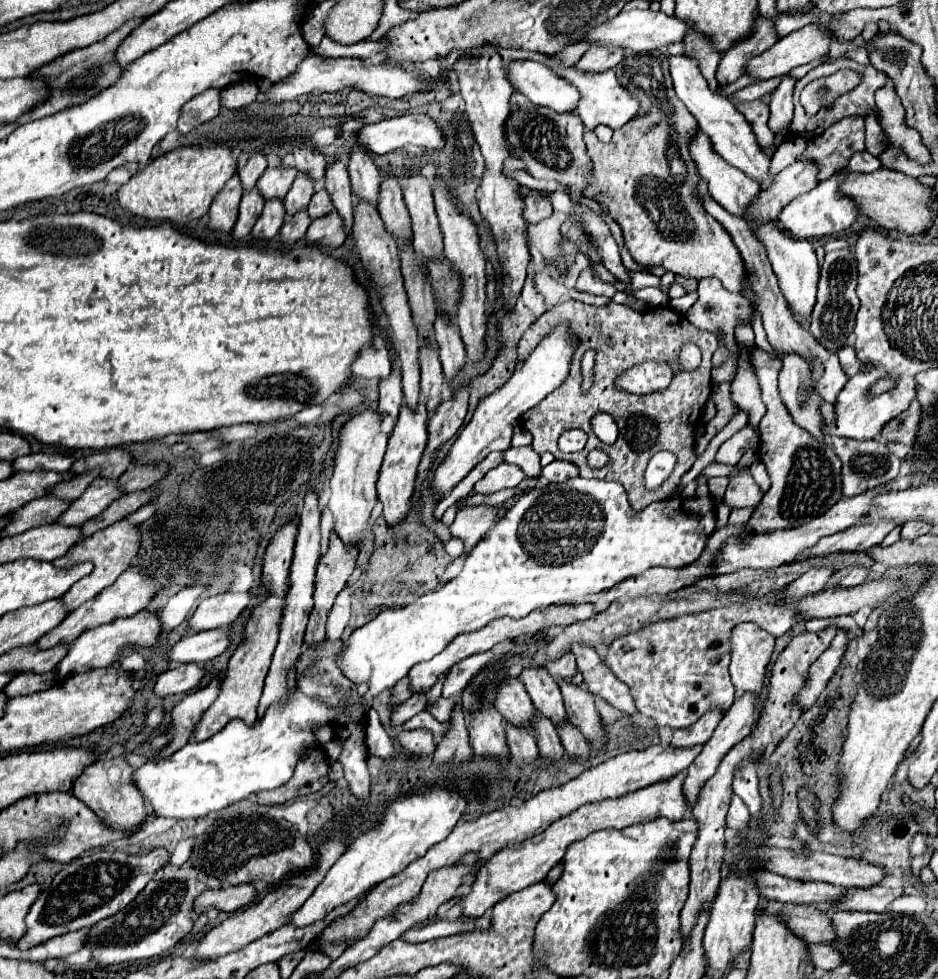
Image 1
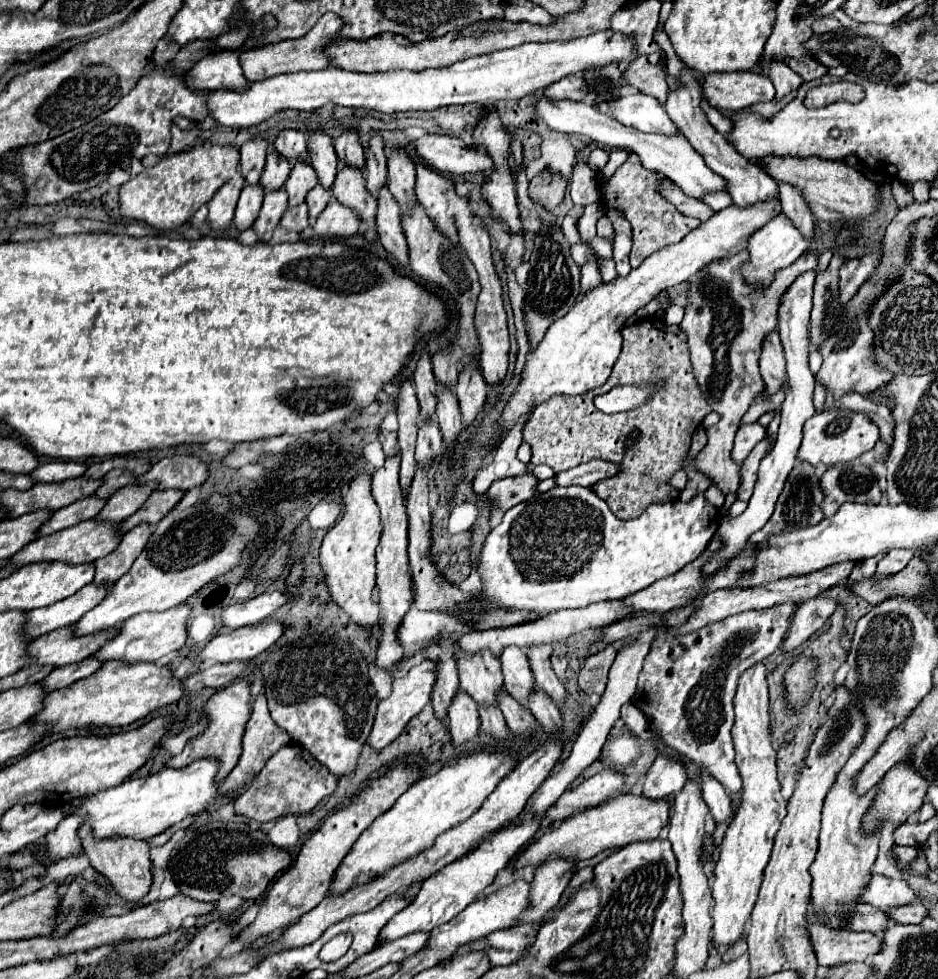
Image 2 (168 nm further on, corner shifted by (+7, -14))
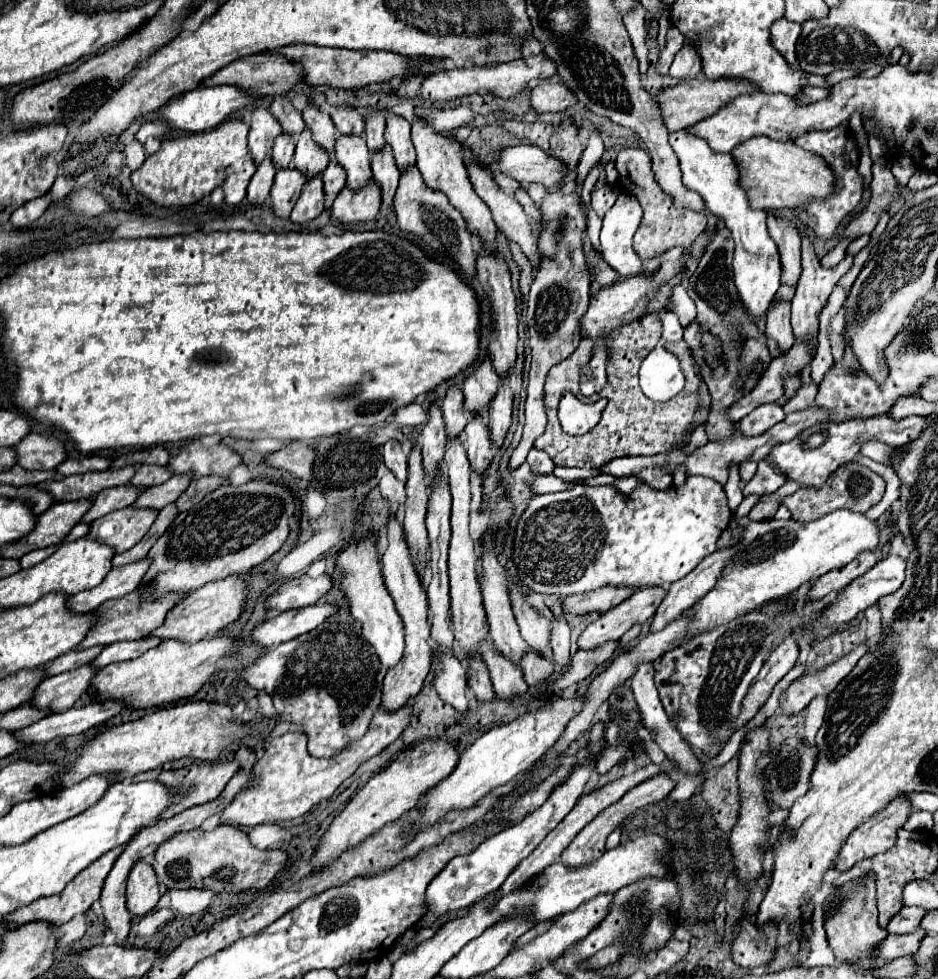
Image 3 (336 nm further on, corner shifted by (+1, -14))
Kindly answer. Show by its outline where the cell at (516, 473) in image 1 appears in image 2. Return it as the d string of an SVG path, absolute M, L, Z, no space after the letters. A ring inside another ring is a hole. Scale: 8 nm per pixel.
M527 471L525 475L519 477L507 477L495 481L485 495L491 503L491 509L507 511L513 505L521 503L523 499L531 499L535 495L535 487L537 479L531 475L531 471Z

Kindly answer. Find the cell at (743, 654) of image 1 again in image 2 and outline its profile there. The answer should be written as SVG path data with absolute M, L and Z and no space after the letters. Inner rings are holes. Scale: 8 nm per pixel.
M755 663L739 675L735 693L735 725L733 725L733 745L735 763L743 779L741 807L735 811L735 819L721 843L721 855L715 865L713 883L713 941L711 945L719 951L735 945L745 929L745 923L753 911L763 871L773 849L773 837L781 827L787 801L781 797L777 781L777 747L769 733L769 691L767 691L767 671L763 663Z

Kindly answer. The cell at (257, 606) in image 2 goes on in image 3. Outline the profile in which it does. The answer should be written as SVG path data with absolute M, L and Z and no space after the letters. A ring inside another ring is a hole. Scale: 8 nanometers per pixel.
M323 573L319 577L301 575L301 577L295 577L295 579L289 579L287 583L283 583L267 599L267 607L271 613L283 613L289 609L313 605L319 599L323 599L331 591L331 587L333 587L333 581L327 573Z

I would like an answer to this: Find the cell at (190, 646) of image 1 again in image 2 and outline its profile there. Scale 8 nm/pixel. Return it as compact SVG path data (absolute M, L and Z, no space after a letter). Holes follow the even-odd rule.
M261 621L257 625L227 631L215 635L197 657L207 663L247 661L267 651L283 635L283 629L285 625L279 621Z

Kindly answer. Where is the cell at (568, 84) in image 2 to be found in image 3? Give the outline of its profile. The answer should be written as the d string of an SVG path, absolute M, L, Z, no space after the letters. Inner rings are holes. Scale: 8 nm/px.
M549 79L549 83L539 83L531 91L531 109L535 113L565 111L573 101L575 95L557 79Z

